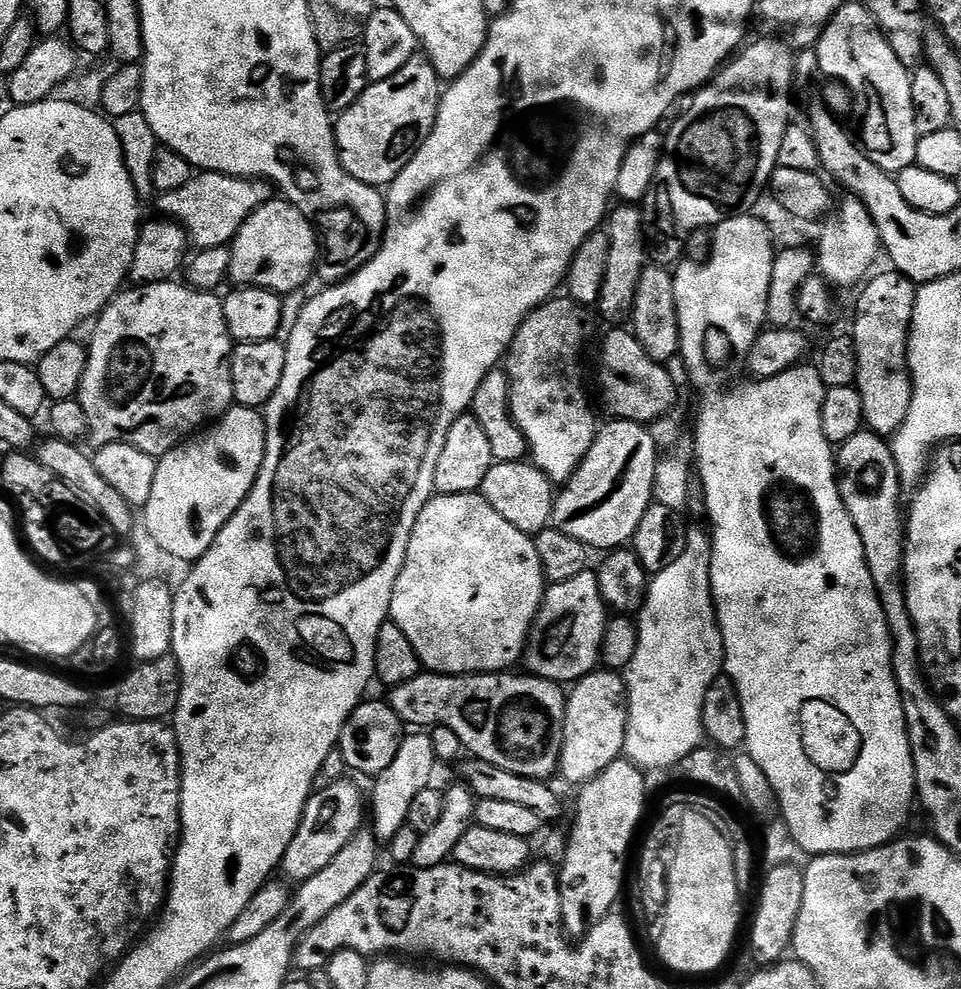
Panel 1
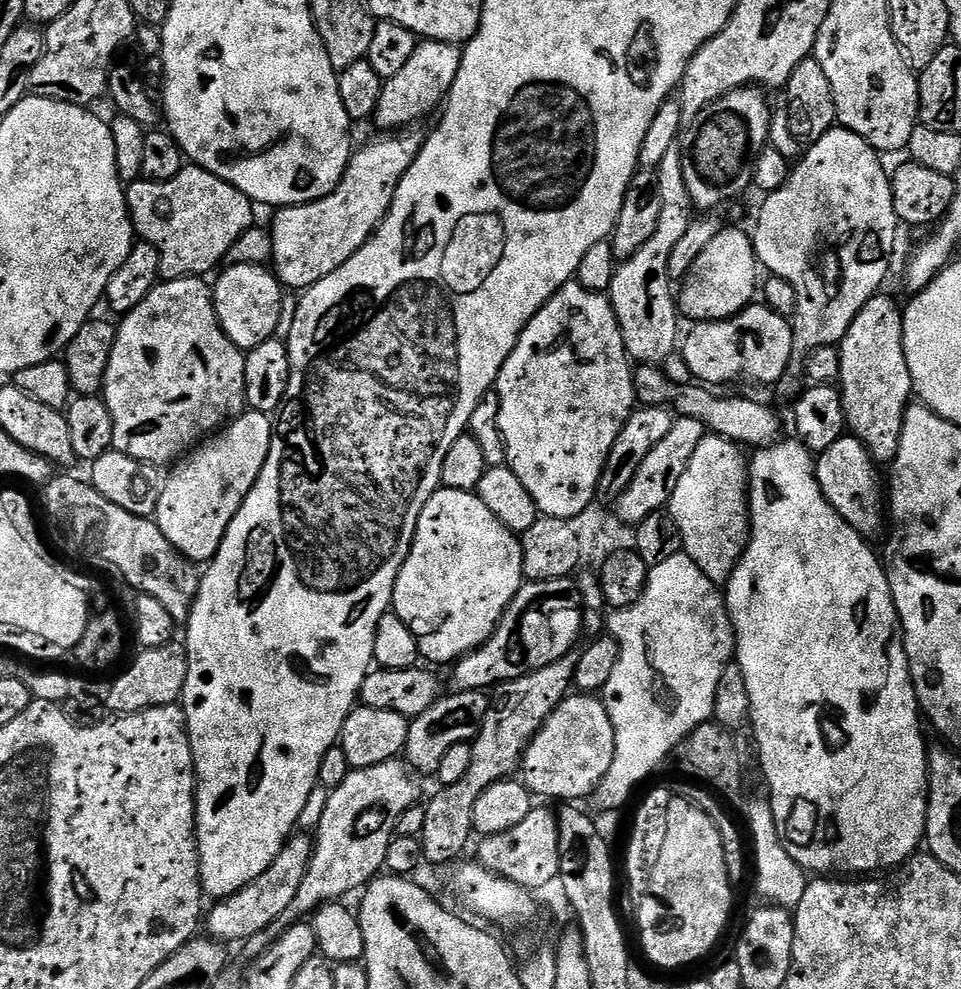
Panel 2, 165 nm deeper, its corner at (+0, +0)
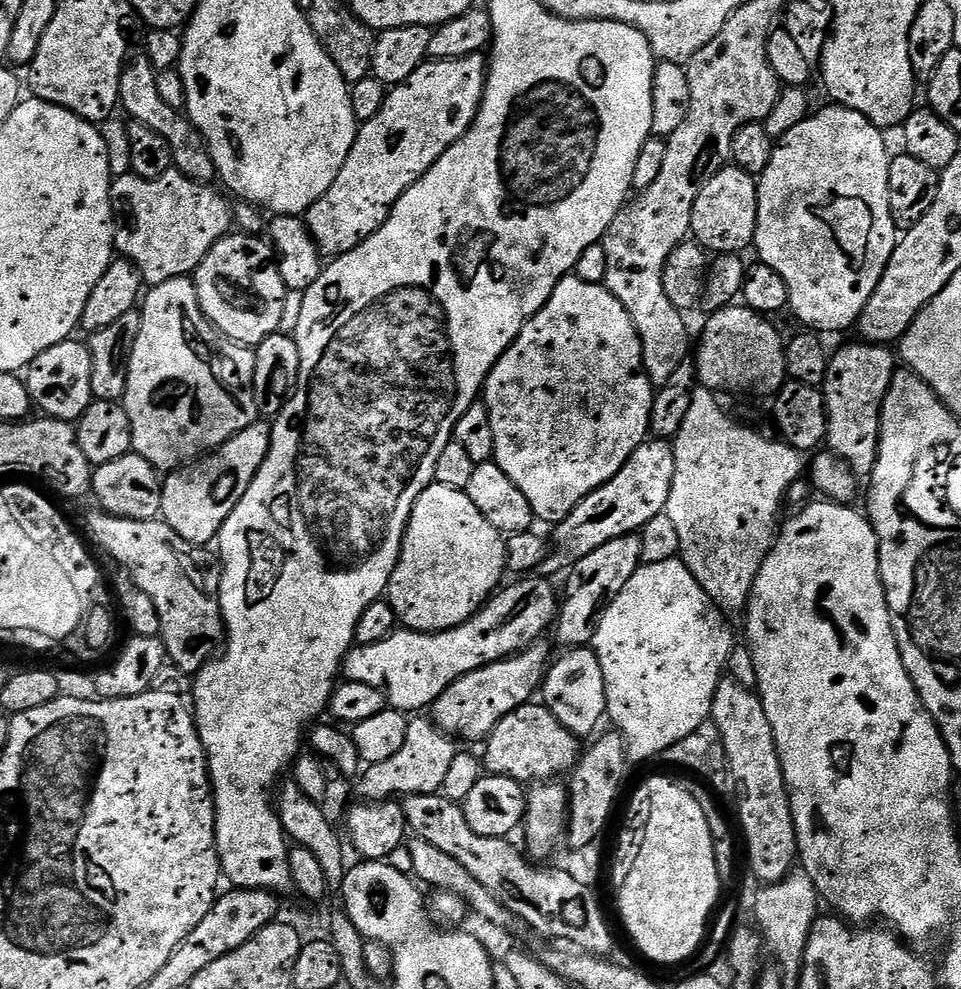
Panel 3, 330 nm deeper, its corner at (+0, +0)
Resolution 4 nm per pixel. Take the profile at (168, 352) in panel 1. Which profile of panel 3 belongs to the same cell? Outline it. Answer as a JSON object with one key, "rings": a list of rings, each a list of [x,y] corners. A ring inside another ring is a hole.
{"rings":[[[187,276],[153,284],[143,293],[138,338],[128,356],[126,394],[122,401],[130,418],[132,452],[146,458],[161,473],[168,474],[189,462],[215,452],[234,434],[257,423],[260,411],[254,398],[256,354],[251,347],[223,336],[206,318],[196,293],[195,283]]]}

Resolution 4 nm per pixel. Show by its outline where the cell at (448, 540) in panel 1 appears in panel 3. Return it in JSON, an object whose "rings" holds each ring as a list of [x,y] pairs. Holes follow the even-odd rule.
{"rings":[[[433,482],[414,502],[386,599],[405,629],[445,632],[462,626],[492,599],[507,566],[505,533],[482,518],[482,510],[470,502],[465,489]]]}

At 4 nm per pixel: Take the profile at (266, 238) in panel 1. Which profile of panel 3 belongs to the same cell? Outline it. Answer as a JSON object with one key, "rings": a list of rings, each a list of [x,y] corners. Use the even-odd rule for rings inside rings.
{"rings":[[[483,55],[467,56],[457,60],[429,59],[404,84],[397,84],[389,91],[382,110],[374,118],[363,121],[359,125],[356,141],[350,150],[350,158],[346,158],[346,166],[338,170],[338,178],[334,178],[334,186],[314,202],[306,213],[306,223],[317,247],[325,257],[335,258],[354,250],[370,234],[374,234],[386,222],[392,213],[392,207],[466,134],[466,130],[474,122],[484,97],[484,81],[486,79],[486,60]]]}

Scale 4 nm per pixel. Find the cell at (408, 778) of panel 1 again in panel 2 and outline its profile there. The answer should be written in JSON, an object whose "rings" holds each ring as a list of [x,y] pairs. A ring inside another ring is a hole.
{"rings":[[[453,691],[451,695],[441,695],[422,714],[411,717],[402,756],[408,767],[417,773],[435,774],[442,762],[442,754],[446,754],[446,750],[450,750],[450,746],[467,744],[475,740],[478,730],[486,718],[490,700],[483,691]]]}

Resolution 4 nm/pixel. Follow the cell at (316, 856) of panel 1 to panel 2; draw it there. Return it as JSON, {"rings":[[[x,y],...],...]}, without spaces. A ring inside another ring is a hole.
{"rings":[[[293,835],[278,854],[278,858],[274,858],[266,874],[254,878],[254,882],[250,882],[233,896],[217,900],[211,905],[212,913],[210,908],[206,916],[207,935],[217,942],[229,942],[228,940],[247,942],[254,934],[266,930],[266,926],[270,926],[278,917],[286,914],[290,902],[294,902],[295,896],[298,895],[298,886],[302,886],[302,878],[308,872],[313,847],[314,840],[311,835]]]}

